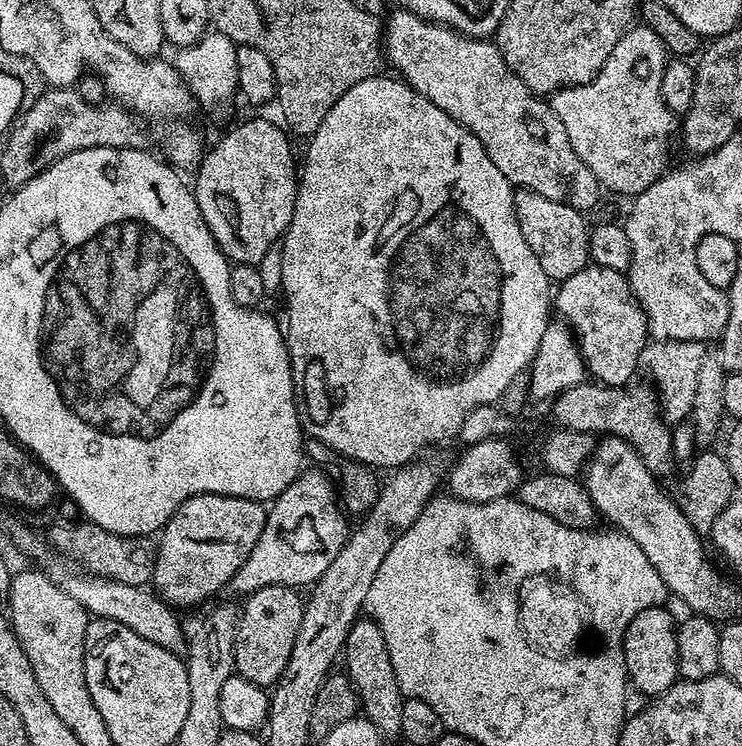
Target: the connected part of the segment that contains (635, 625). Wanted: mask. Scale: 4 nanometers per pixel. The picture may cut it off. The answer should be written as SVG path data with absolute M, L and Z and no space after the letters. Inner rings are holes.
M664 606L643 608L624 631L624 670L631 687L633 684L644 698L660 696L671 684L677 683L680 674L676 637L678 620L666 609Z

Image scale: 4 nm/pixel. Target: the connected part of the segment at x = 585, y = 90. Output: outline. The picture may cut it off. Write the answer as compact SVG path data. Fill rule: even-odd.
M643 26L629 27L623 38L614 46L610 58L606 58L606 66L589 84L579 84L573 88L560 88L551 93L550 103L554 114L566 126L566 135L570 137L570 146L574 146L574 154L590 166L590 174L598 178L605 189L621 192L627 198L635 198L644 192L665 172L669 171L668 147L672 144L672 135L677 135L677 117L662 102L662 70L670 59L662 38L654 34L654 30Z

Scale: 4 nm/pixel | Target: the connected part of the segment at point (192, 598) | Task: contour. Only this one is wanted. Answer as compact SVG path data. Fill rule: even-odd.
M198 494L164 523L159 533L156 565L150 584L160 599L177 610L192 608L208 600L216 591L227 589L238 570L250 558L254 542L264 529L268 517L265 505L250 498L222 494Z

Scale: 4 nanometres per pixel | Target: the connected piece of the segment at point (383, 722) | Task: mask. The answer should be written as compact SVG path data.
M361 617L351 626L344 647L344 658L345 656L345 671L360 697L363 717L378 729L386 730L388 726L399 727L406 698L397 681L397 675L394 674L393 663L390 662L389 650L386 649L381 628L371 617Z

